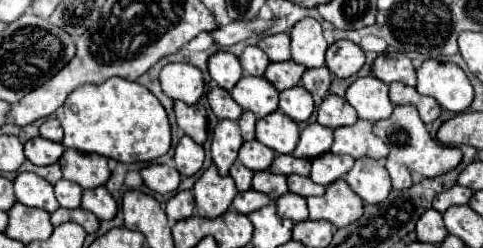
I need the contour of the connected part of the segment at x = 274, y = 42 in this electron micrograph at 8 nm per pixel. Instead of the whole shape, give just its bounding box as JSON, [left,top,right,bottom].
[258,32,290,62]

